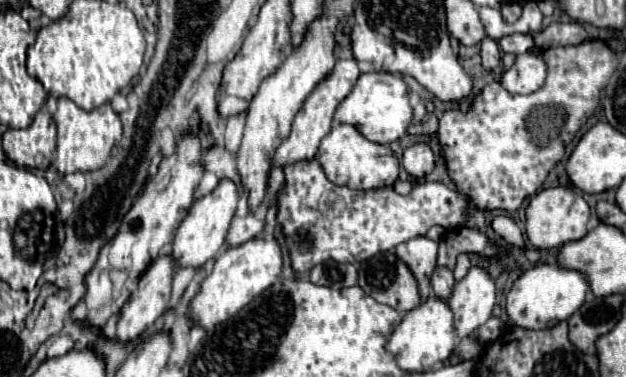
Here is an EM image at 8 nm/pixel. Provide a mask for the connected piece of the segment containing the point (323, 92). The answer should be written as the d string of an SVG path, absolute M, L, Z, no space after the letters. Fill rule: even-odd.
M338 60L336 62L334 70L314 88L314 92L306 98L304 106L296 114L296 118L292 122L290 136L276 148L274 158L272 158L274 168L284 168L288 164L296 164L296 162L302 162L302 160L312 160L316 156L320 140L332 128L332 118L334 118L334 112L336 112L338 104L350 94L350 90L354 88L358 76L360 76L360 70L358 70L356 60Z

